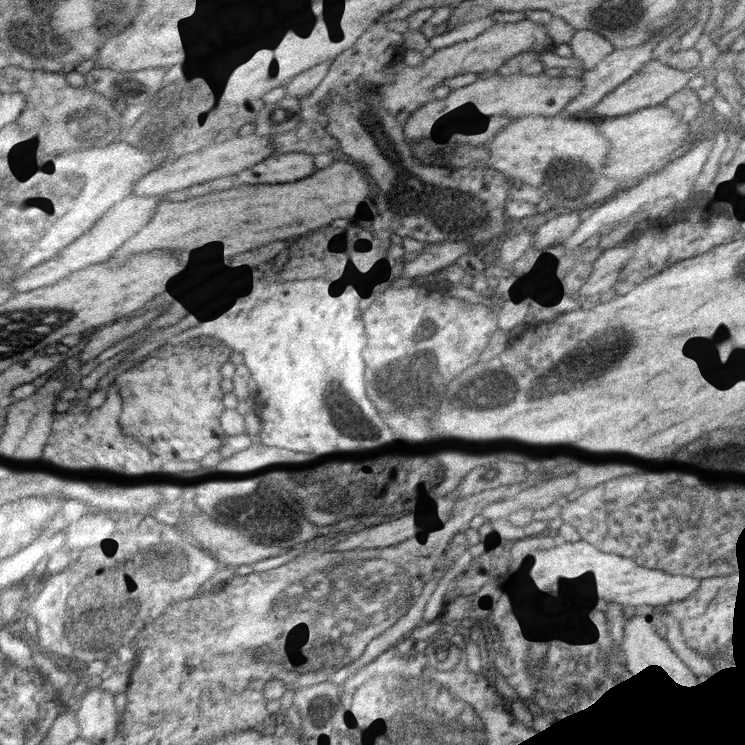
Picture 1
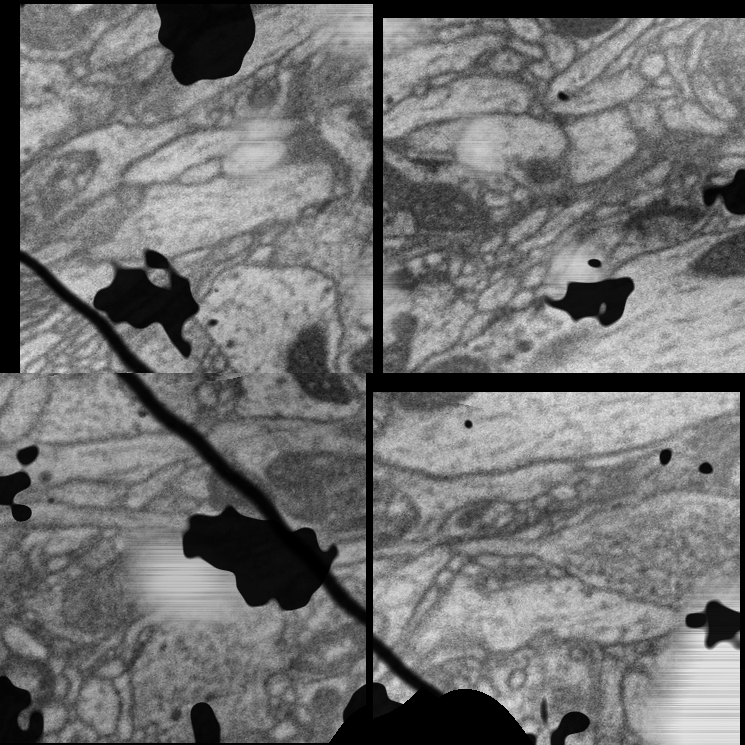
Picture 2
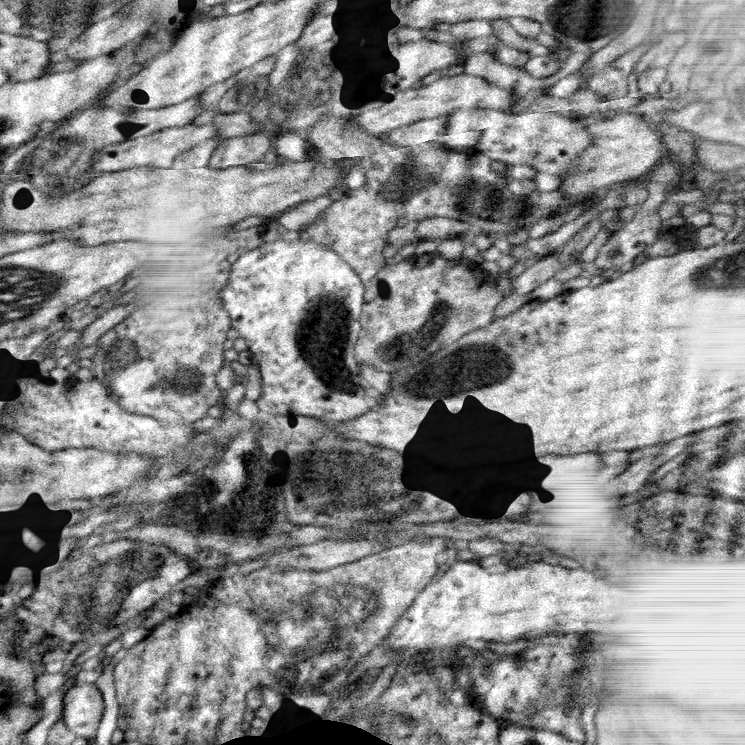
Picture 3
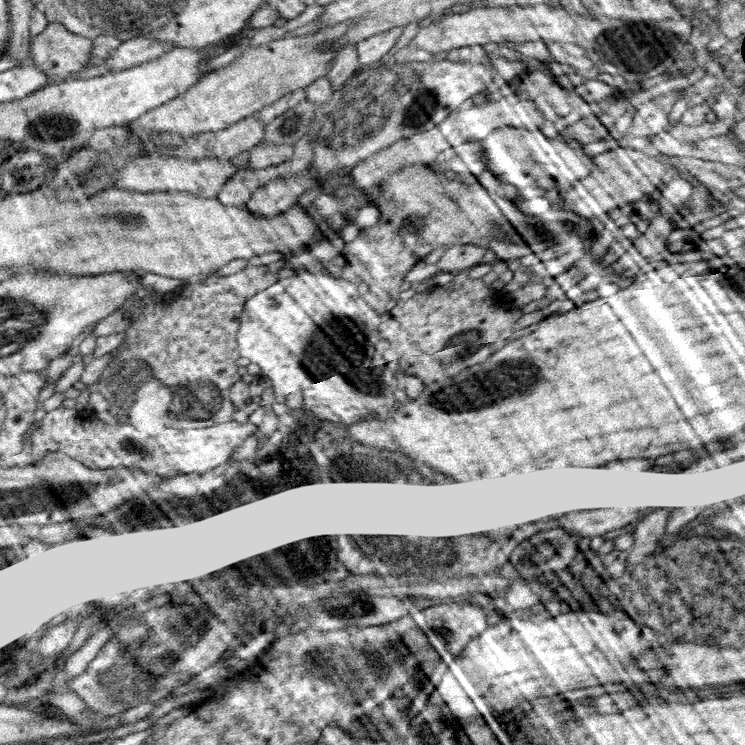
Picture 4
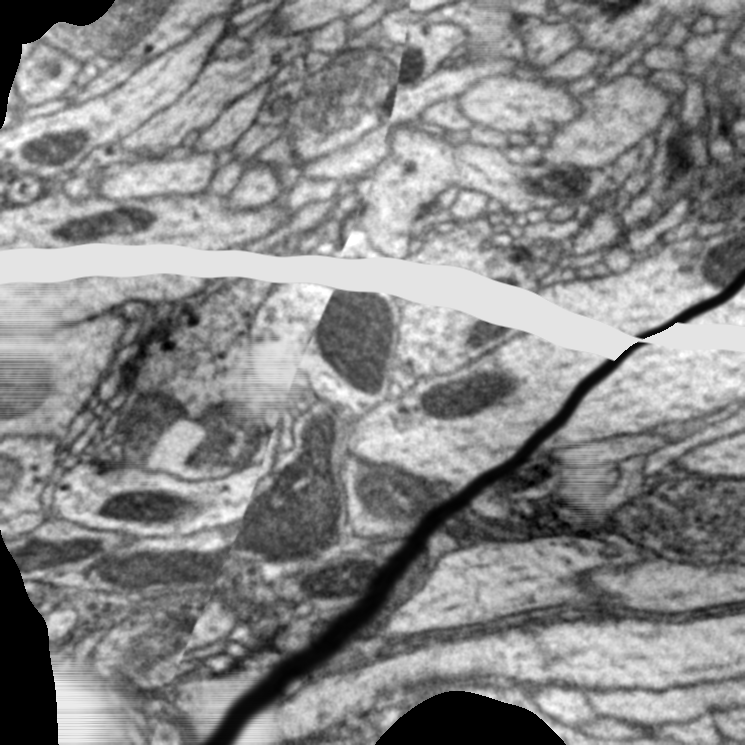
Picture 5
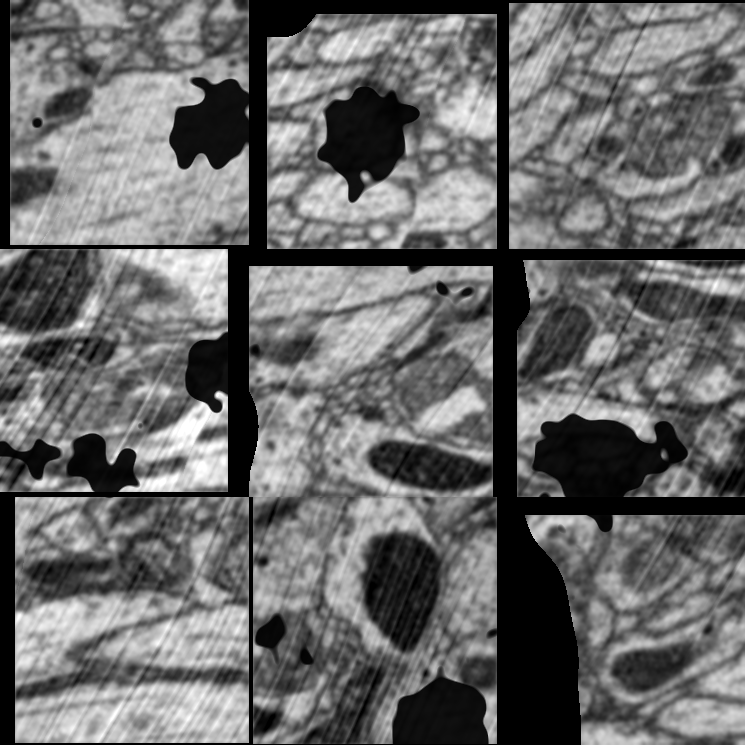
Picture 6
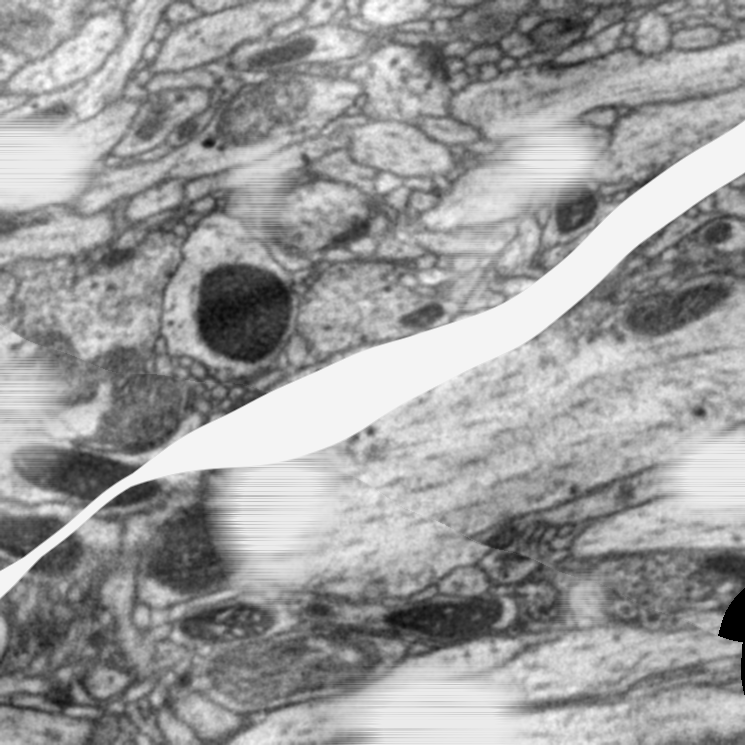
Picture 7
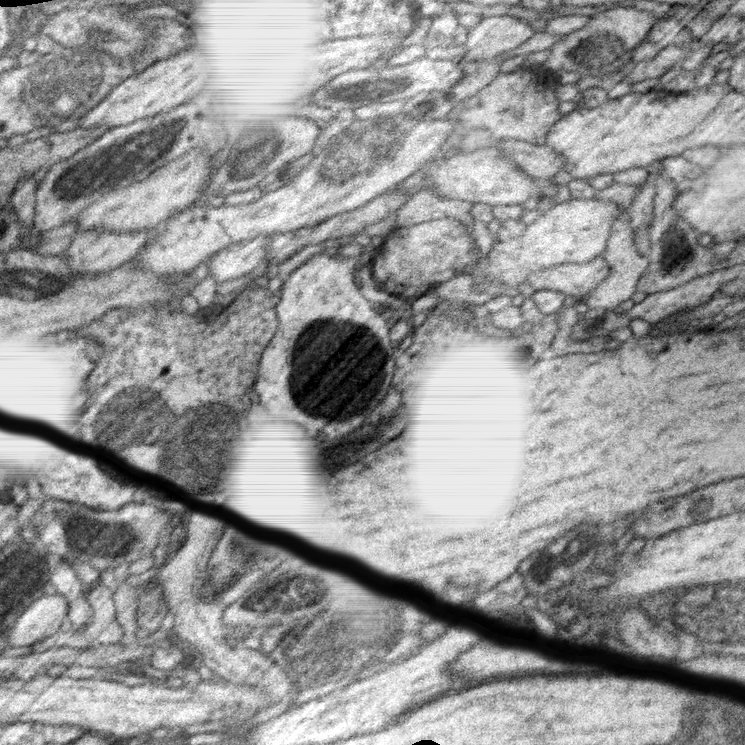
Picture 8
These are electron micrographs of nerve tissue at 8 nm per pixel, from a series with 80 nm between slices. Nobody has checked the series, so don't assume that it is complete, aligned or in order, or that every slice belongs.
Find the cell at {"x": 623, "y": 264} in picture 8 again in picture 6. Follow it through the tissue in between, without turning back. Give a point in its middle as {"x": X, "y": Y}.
{"x": 188, "y": 25}

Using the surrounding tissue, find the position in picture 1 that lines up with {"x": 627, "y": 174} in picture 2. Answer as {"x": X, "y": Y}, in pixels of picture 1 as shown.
{"x": 655, "y": 179}

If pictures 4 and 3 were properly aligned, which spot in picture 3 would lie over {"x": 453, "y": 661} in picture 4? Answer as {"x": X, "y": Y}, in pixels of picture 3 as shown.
{"x": 400, "y": 608}

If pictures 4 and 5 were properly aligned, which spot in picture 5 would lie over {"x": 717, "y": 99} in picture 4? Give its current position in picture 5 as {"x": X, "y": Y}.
{"x": 726, "y": 0}

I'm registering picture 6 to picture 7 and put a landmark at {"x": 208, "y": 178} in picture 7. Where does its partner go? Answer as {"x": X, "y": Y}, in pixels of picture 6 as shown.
{"x": 623, "y": 209}

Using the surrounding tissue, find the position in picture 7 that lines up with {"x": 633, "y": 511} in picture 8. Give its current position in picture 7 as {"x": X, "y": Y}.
{"x": 563, "y": 497}

